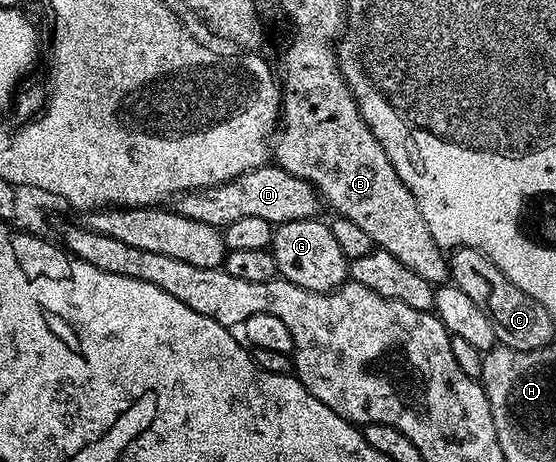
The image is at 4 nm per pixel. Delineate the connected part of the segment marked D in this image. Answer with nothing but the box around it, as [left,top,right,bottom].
[171,166,323,229]

